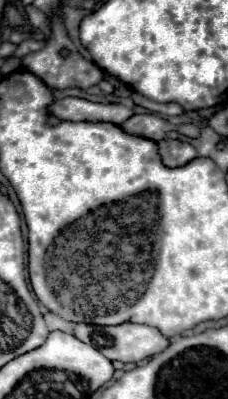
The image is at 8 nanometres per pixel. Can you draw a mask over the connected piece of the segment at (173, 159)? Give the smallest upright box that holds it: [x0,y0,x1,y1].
[159,138,197,168]

